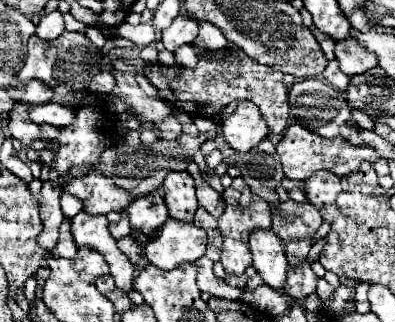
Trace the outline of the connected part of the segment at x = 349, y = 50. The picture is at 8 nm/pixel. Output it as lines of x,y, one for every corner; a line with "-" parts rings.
352,37
336,41
336,59
340,63
340,69
350,77
376,67
376,57
372,57
372,53
366,49
360,49
360,43
352,41

